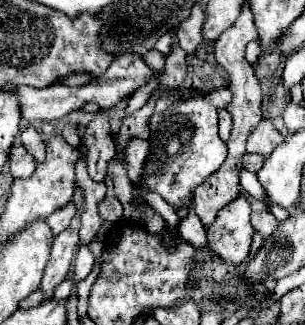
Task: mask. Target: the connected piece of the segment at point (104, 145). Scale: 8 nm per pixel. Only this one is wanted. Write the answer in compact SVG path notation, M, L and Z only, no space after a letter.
M98 111L96 119L84 129L84 135L82 135L82 141L84 141L84 147L86 147L86 169L88 169L88 173L94 181L102 181L102 183L108 177L108 163L116 155L116 143L110 135L112 131L110 131L110 123L108 123L106 113L108 111Z

